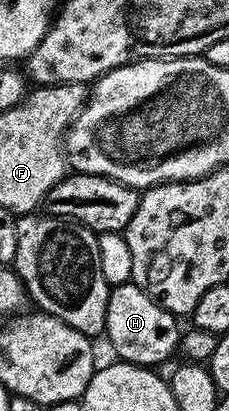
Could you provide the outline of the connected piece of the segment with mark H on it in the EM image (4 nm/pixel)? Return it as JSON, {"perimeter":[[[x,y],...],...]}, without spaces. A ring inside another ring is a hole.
{"perimeter":[[[117,284],[109,291],[106,306],[106,326],[114,350],[125,364],[160,366],[177,355],[182,335],[181,321],[161,306],[153,296],[147,296],[137,284]]]}

